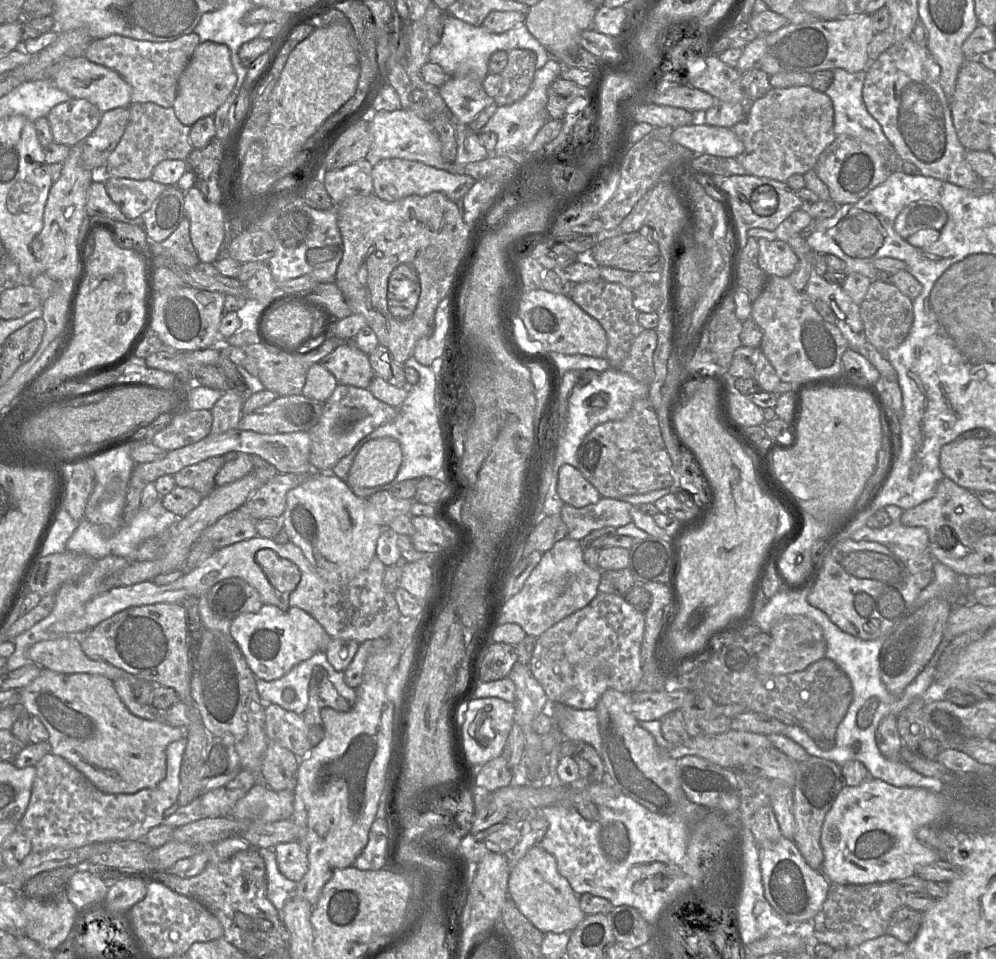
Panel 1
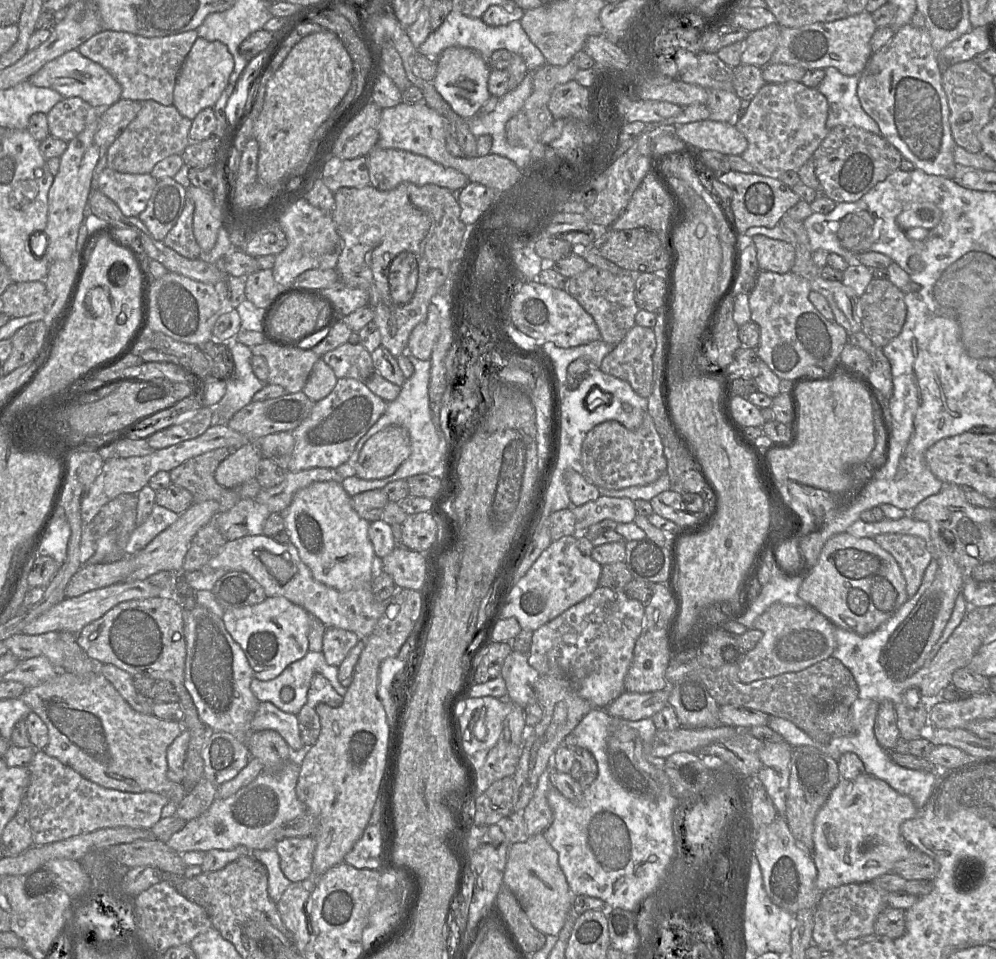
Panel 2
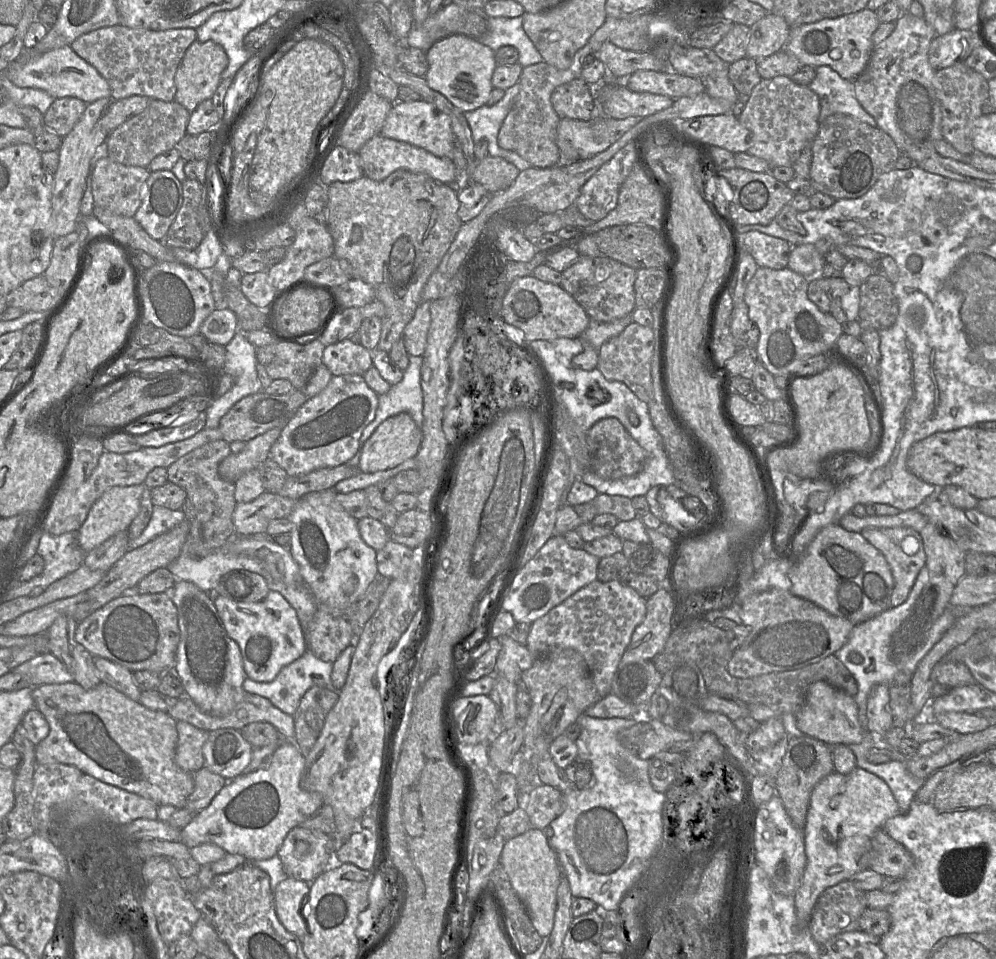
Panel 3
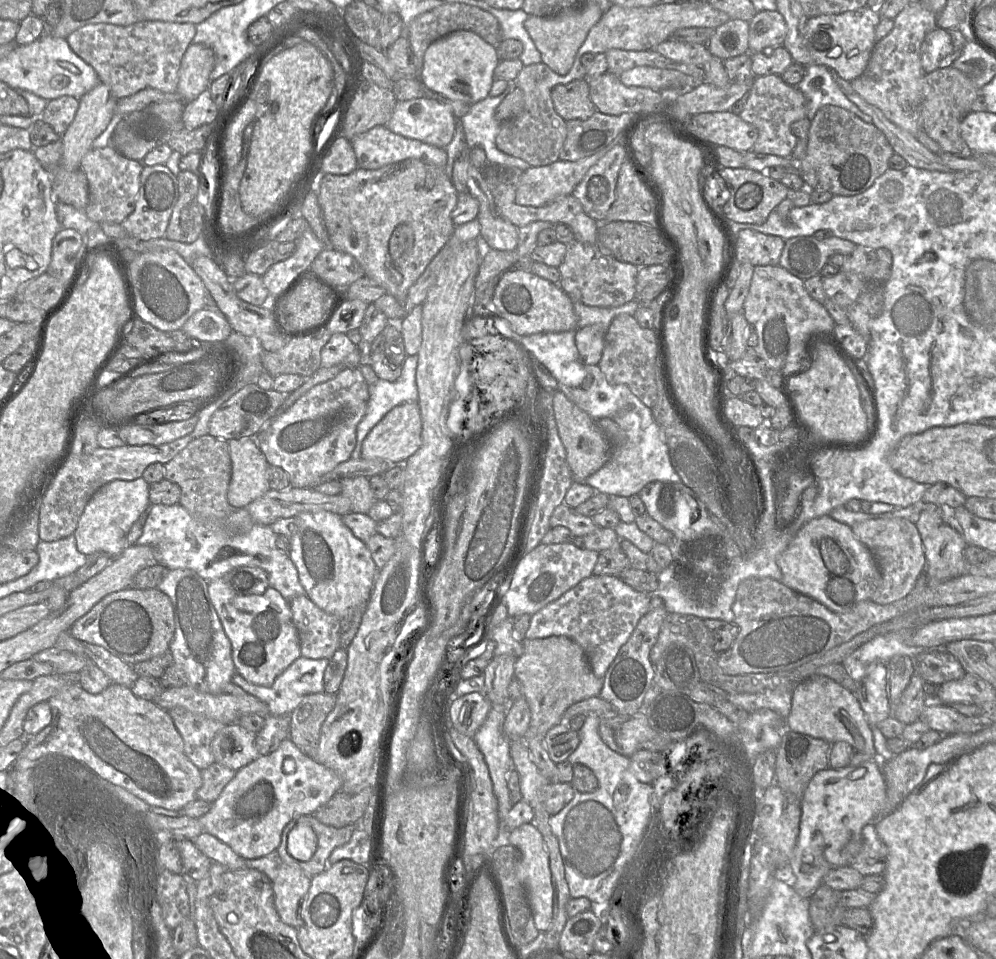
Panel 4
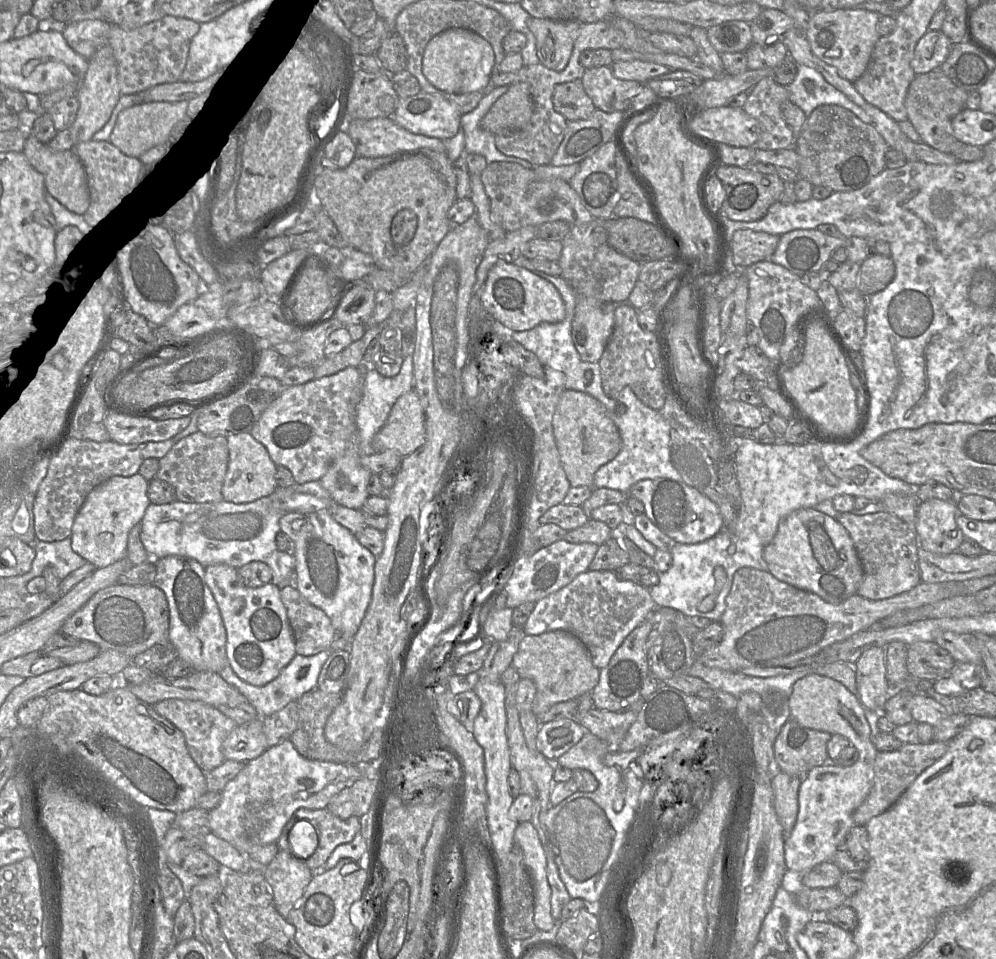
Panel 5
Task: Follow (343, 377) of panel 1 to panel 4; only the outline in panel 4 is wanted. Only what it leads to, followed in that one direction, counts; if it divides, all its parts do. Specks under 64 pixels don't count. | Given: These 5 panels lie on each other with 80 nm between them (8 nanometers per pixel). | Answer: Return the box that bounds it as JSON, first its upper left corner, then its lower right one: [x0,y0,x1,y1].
[321,333,369,368]

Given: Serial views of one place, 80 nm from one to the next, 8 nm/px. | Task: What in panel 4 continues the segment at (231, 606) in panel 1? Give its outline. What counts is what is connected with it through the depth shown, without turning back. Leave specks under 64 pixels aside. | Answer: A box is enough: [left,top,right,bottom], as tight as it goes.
[222,566,269,595]

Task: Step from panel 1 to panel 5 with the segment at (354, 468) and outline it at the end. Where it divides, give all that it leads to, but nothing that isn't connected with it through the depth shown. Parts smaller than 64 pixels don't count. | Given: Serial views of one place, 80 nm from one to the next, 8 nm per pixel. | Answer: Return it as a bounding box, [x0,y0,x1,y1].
[372,389,426,456]

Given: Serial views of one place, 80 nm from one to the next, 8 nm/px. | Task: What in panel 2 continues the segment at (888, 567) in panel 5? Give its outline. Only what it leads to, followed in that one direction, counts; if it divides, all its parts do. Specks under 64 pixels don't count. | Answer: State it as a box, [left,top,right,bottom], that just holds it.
[873,534,933,599]

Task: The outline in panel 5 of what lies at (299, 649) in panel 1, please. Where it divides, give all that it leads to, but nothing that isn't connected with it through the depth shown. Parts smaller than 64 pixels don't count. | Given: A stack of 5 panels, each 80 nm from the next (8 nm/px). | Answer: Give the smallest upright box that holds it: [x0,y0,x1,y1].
[204,563,296,687]

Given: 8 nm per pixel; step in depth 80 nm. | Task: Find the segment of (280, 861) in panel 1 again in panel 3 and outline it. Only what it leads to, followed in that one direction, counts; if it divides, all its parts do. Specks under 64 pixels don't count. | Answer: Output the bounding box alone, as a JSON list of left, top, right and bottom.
[277,826,332,883]

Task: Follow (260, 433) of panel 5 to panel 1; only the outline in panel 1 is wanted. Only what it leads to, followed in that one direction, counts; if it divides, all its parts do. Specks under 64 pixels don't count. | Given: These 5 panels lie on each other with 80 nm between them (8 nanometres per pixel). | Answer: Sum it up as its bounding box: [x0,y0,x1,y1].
[309,384,398,471]

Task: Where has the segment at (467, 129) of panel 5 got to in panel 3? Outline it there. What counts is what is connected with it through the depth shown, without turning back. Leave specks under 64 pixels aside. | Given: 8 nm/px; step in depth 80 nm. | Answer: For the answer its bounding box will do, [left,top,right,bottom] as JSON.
[464,82,531,172]

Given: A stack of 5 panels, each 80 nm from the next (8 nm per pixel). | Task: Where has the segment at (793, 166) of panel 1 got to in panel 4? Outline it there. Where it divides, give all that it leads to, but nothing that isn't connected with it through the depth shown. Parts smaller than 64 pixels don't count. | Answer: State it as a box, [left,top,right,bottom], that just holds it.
[739,75,807,157]

